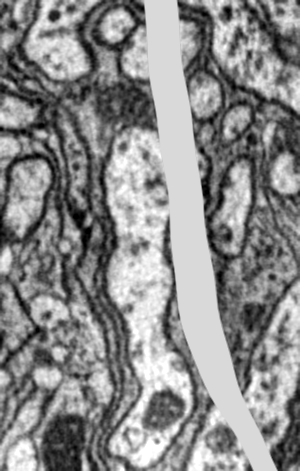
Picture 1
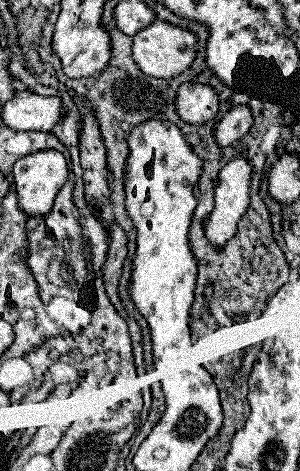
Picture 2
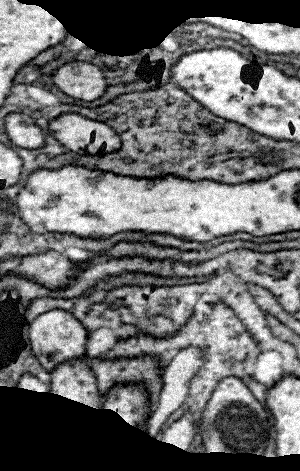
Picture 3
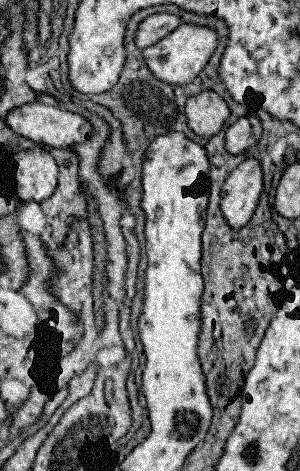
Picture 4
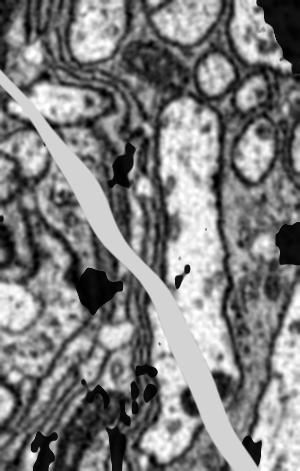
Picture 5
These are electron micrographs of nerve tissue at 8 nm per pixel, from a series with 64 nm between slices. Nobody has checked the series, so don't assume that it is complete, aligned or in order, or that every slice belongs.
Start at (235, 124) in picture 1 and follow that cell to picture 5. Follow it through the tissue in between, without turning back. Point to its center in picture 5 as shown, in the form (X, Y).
(255, 92)

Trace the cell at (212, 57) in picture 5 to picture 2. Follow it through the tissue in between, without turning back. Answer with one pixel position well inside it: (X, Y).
(197, 103)

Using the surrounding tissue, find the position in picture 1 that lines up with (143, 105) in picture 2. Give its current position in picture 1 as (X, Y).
(130, 107)

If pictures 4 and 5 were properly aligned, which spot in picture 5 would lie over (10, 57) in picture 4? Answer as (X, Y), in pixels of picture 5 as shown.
(6, 38)

